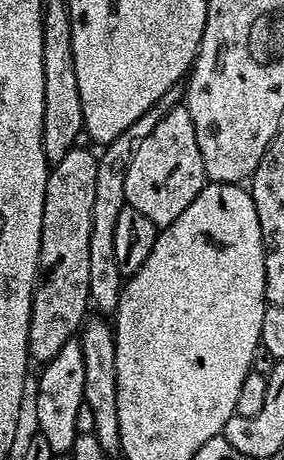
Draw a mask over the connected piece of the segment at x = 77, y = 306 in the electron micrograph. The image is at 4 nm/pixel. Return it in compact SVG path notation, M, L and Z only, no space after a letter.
M76 146L69 150L49 171L43 228L40 229L40 260L44 267L52 268L34 287L31 323L28 324L28 352L30 359L37 364L54 359L63 344L78 333L90 305L91 211L94 208L98 157L82 148Z

